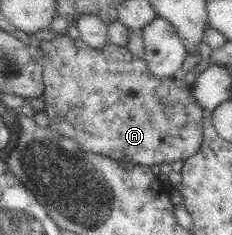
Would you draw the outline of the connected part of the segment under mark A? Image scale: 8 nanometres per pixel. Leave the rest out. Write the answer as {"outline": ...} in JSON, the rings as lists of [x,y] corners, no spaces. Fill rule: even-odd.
{"outline":[[[65,34],[56,40],[44,41],[40,47],[48,59],[45,70],[47,91],[44,98],[51,126],[66,136],[79,140],[88,152],[100,153],[120,161],[126,158],[134,165],[151,167],[186,161],[199,151],[203,141],[203,118],[208,112],[200,106],[191,91],[192,86],[182,76],[156,78],[143,58],[135,57],[127,46],[112,42],[107,47],[97,49],[83,38],[71,38]],[[160,82],[168,82],[164,97],[158,96]]]}

